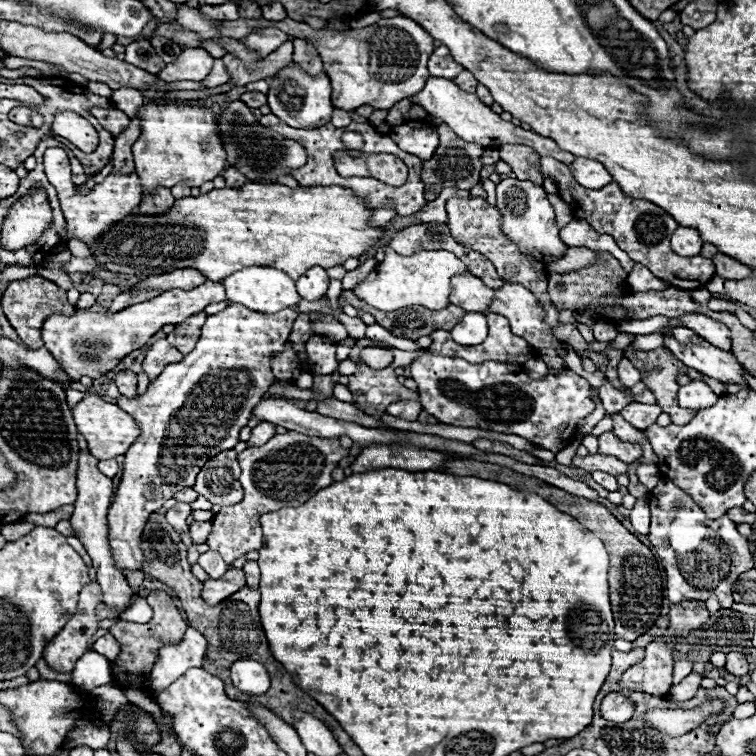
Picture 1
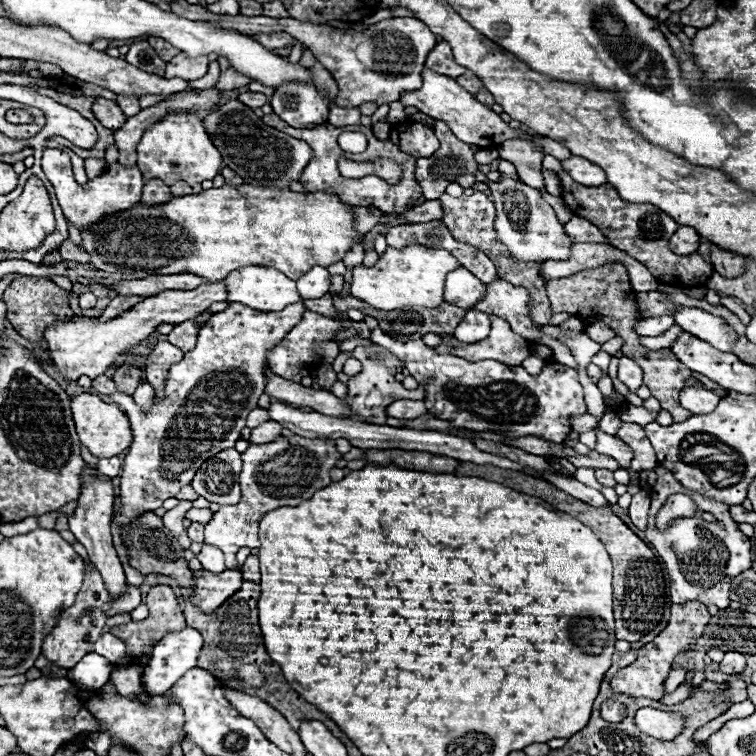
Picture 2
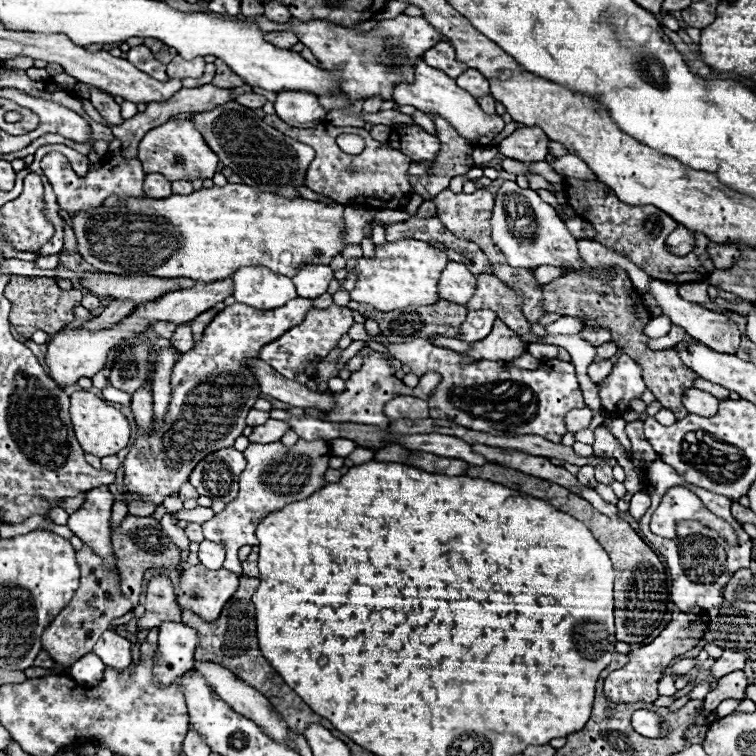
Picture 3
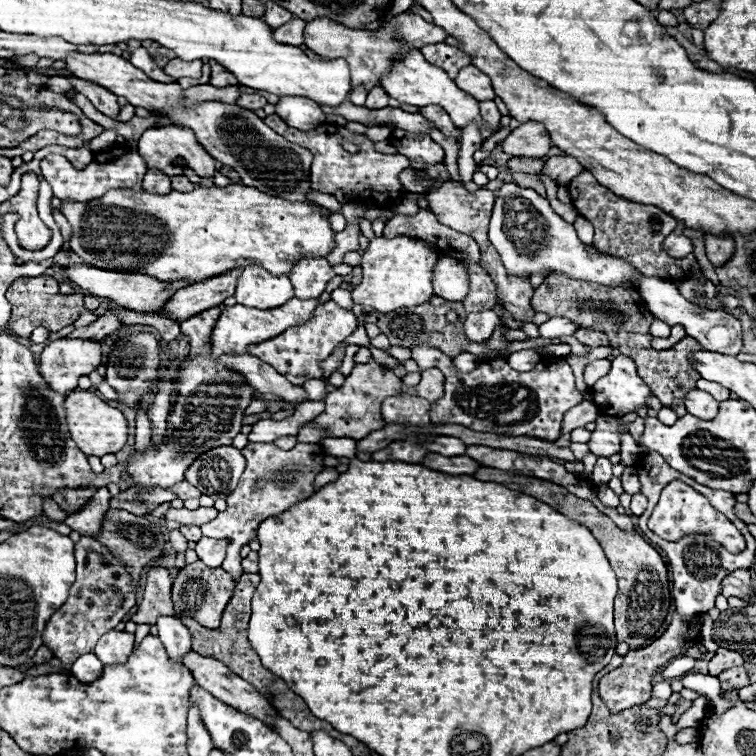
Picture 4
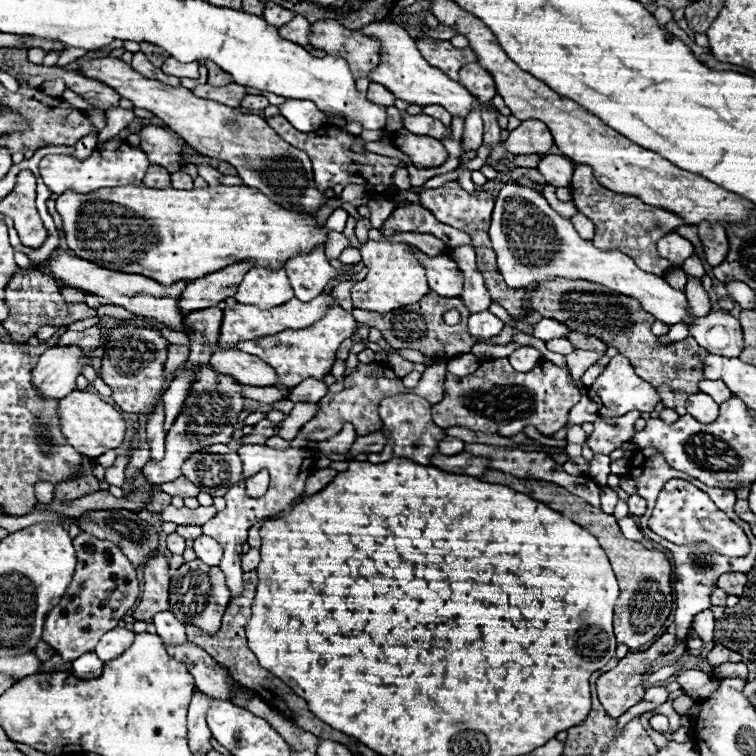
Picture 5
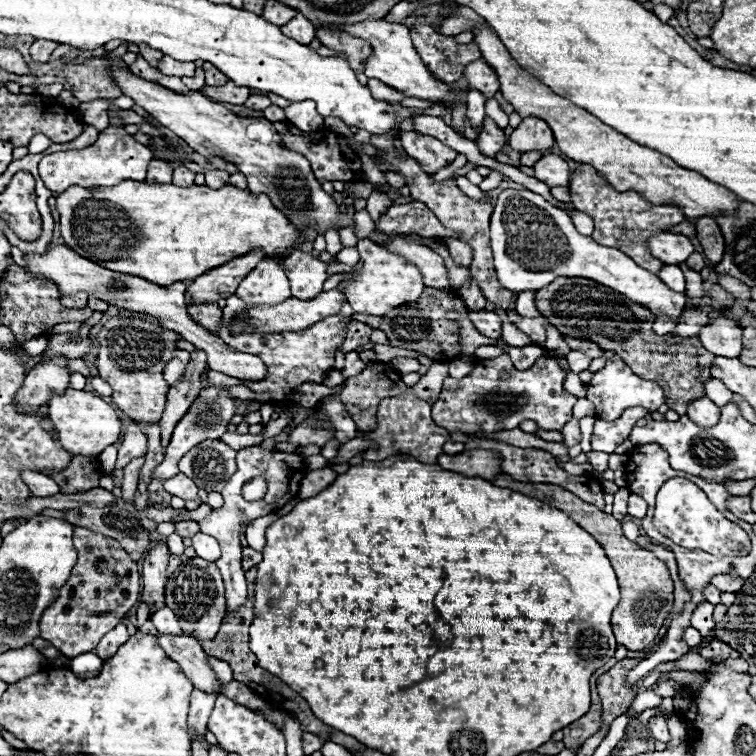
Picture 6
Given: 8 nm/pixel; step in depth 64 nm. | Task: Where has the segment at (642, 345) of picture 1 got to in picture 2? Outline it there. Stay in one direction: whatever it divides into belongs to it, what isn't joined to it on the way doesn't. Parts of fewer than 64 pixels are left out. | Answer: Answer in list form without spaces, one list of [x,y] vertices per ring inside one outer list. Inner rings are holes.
[[[672,326],[668,328],[666,332],[662,332],[660,336],[640,336],[640,342],[644,348],[648,350],[662,350],[662,348],[670,348],[670,344],[676,340],[676,336],[680,334],[682,330]]]

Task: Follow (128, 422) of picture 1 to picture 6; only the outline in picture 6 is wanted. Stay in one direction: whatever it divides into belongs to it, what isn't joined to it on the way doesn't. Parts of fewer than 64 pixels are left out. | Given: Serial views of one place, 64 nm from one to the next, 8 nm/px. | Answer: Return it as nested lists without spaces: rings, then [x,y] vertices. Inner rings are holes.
[[[68,388],[64,394],[52,396],[48,406],[50,406],[50,418],[58,430],[58,440],[70,454],[98,456],[108,446],[116,444],[122,434],[122,422],[118,418],[118,412],[92,392]]]

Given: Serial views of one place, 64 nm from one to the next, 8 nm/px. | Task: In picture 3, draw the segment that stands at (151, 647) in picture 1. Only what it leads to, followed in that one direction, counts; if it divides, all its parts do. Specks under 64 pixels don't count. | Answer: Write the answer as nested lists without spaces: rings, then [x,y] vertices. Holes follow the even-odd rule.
[[[154,576],[148,584],[146,590],[146,614],[138,620],[136,624],[136,632],[130,634],[126,628],[122,628],[120,636],[128,636],[128,640],[132,644],[138,642],[138,632],[142,630],[152,630],[152,628],[160,628],[160,624],[164,620],[174,620],[180,622],[182,620],[182,610],[176,604],[176,594],[172,588],[172,582],[166,576]]]

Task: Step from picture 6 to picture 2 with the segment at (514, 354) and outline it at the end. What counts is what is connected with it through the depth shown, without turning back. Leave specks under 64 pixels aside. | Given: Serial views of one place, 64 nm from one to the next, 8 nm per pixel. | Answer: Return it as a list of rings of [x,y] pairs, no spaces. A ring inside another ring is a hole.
[[[528,356],[528,358],[522,362],[522,368],[524,368],[528,374],[534,374],[534,376],[540,374],[544,366],[546,366],[546,360],[536,358],[536,356]]]

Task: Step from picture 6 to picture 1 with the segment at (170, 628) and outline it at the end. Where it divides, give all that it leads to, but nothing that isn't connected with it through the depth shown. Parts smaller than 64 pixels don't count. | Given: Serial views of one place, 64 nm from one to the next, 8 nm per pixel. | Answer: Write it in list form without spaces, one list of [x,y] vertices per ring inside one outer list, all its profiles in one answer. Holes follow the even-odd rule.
[[[194,628],[186,630],[184,640],[178,646],[164,646],[148,678],[152,692],[158,696],[164,688],[168,688],[168,684],[172,684],[172,680],[180,678],[188,668],[202,666],[206,650],[206,638]]]

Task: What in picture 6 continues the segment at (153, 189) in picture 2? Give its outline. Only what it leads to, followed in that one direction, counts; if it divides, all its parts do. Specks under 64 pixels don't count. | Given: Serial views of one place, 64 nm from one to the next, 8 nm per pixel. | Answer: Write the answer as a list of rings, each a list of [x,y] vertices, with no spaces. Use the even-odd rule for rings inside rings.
[[[152,160],[148,164],[148,174],[146,174],[148,184],[168,184],[172,182],[172,168],[164,160]]]

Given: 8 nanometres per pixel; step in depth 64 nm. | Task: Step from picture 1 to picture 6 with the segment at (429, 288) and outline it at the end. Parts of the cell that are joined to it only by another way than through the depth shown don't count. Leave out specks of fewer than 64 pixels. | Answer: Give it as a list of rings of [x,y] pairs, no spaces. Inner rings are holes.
[[[360,240],[358,252],[364,262],[362,270],[356,272],[356,278],[348,280],[350,284],[344,288],[346,298],[354,312],[368,312],[368,314],[388,314],[392,308],[416,302],[420,294],[424,292],[424,282],[420,270],[404,260],[402,256],[396,256],[394,252],[388,252],[384,246],[374,244],[372,240]]]

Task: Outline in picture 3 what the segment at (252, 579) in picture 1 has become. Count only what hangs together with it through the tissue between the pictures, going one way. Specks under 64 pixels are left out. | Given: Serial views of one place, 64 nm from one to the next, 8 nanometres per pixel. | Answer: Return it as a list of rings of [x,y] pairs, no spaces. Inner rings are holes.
[[[252,552],[252,554],[242,562],[242,576],[258,578],[258,554],[256,554],[256,552]]]

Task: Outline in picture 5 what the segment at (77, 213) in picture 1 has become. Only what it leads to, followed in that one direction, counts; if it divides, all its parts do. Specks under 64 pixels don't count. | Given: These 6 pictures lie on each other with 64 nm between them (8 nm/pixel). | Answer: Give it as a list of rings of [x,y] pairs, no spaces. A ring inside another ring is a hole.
[[[118,136],[98,144],[92,152],[92,156],[84,162],[72,158],[72,156],[64,156],[64,154],[48,154],[42,158],[40,162],[40,176],[44,180],[44,184],[54,192],[54,194],[64,194],[68,190],[74,192],[96,192],[100,188],[112,188],[112,186],[120,186],[120,184],[142,184],[142,178],[148,170],[148,158],[140,148],[130,146],[128,142],[120,140]]]

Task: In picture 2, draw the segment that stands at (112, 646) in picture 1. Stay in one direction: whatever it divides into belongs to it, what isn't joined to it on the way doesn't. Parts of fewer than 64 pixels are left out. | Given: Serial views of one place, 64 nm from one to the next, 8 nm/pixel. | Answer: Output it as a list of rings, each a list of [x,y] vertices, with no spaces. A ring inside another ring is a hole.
[[[106,632],[96,640],[94,652],[104,656],[110,664],[118,664],[126,656],[126,644],[120,638],[116,638],[110,632]]]

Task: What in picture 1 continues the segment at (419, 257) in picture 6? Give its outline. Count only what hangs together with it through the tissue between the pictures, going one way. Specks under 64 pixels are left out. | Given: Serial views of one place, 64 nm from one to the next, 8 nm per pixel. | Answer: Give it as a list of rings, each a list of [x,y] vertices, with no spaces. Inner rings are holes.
[[[472,274],[452,278],[454,294],[450,296],[450,304],[464,308],[466,312],[486,312],[492,302],[494,290],[488,288],[480,278]]]

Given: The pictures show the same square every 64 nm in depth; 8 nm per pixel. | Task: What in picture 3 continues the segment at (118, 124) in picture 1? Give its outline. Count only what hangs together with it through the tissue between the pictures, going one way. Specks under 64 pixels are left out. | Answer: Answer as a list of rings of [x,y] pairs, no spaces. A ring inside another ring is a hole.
[[[92,88],[90,90],[90,102],[94,104],[94,108],[100,112],[100,116],[112,124],[112,126],[118,126],[122,124],[122,116],[120,116],[120,106],[114,102],[112,96],[108,96],[106,92],[100,92],[98,88]]]

